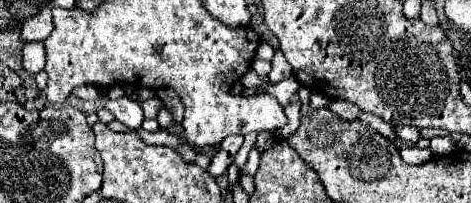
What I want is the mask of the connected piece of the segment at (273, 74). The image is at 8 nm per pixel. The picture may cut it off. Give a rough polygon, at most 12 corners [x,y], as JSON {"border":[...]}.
{"border":[[281,51],[275,53],[269,75],[271,83],[291,77],[291,65]]}

